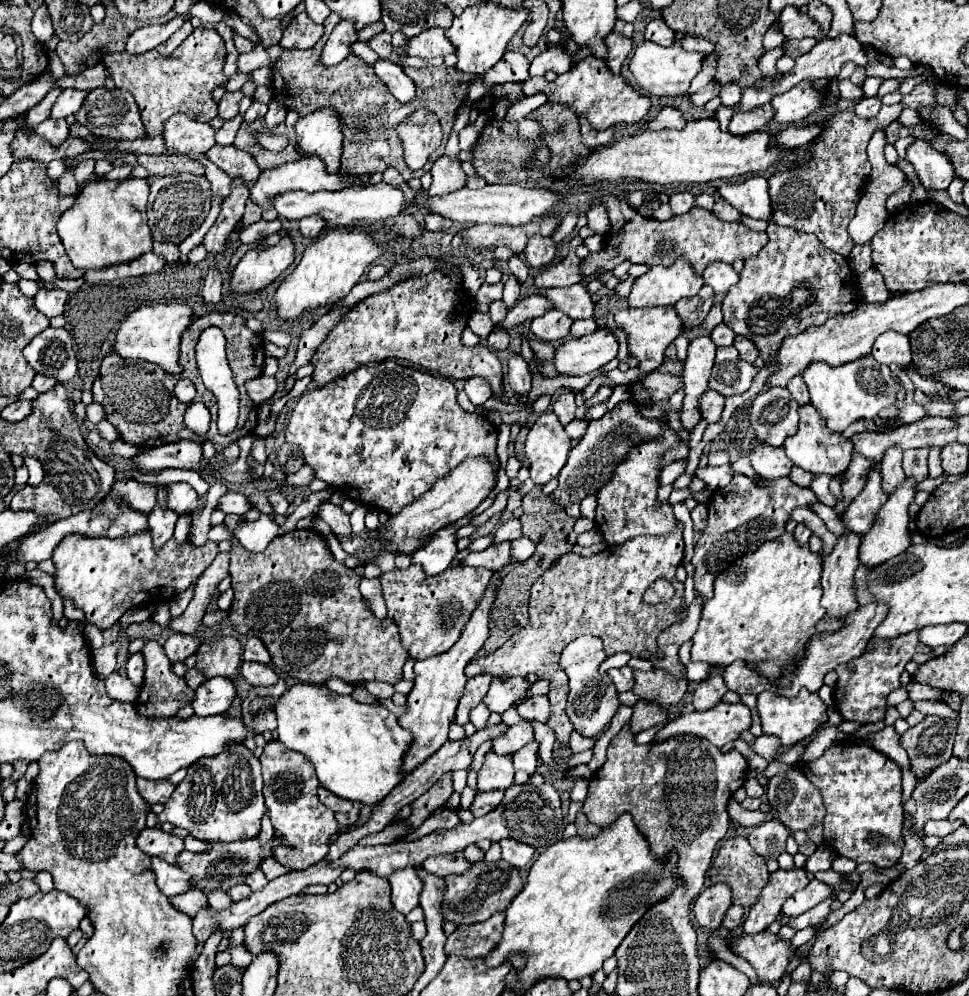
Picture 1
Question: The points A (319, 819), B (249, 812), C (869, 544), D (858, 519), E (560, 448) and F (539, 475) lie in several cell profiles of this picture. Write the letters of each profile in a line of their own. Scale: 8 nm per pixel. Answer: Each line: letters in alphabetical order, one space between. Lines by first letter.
A
B
C
D
E F

